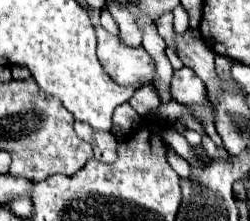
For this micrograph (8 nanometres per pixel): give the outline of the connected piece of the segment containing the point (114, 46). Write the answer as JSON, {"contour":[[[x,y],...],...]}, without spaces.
{"contour":[[[101,25],[97,31],[97,57],[107,75],[119,85],[133,85],[137,81],[153,83],[153,61],[143,47],[127,47],[119,37],[105,31]]]}

